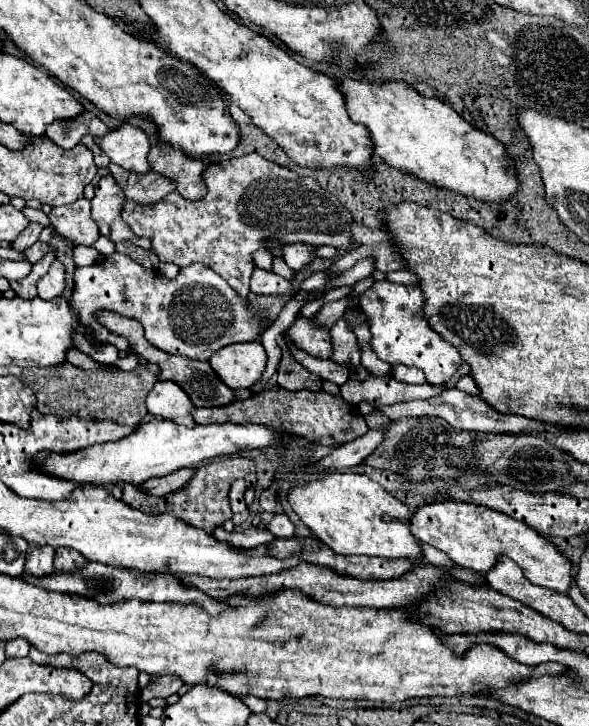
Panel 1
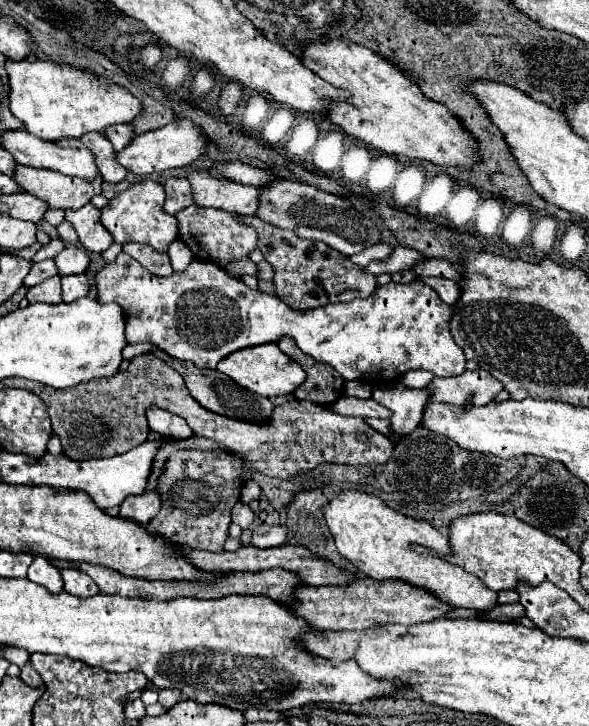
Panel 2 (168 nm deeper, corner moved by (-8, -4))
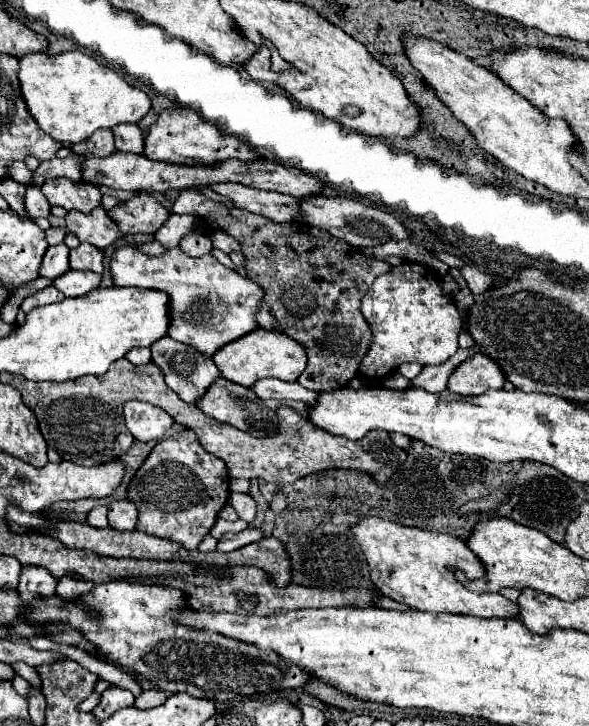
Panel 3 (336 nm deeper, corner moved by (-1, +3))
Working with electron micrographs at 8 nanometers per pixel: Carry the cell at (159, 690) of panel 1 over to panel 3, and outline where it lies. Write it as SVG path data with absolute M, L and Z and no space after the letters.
M147 689L147 691L143 691L143 693L135 699L135 707L137 707L137 709L159 707L159 705L163 705L163 701L165 701L167 697L169 697L169 695L165 695L165 691L159 691L159 689Z

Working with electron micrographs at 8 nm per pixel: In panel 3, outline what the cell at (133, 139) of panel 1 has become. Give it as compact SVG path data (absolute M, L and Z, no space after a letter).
M165 109L159 119L151 125L151 133L145 135L145 149L143 155L147 159L155 161L167 161L167 163L179 163L179 165L209 165L219 163L223 159L235 157L243 161L255 161L259 159L243 141L239 141L233 135L223 135L213 123L199 117L193 109Z

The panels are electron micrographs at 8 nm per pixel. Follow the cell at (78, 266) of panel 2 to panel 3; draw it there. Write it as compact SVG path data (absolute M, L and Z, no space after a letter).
M81 243L69 251L69 267L77 271L103 271L103 253L91 243Z

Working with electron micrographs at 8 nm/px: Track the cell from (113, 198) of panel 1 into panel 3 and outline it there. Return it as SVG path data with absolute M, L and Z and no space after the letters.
M135 193L133 199L119 201L107 211L121 233L157 233L169 219L169 211L151 195Z

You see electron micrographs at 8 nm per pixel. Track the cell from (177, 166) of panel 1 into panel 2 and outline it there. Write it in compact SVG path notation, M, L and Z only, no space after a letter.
M194 170L188 180L192 182L194 200L198 206L210 206L250 216L254 216L258 210L258 188L244 184L228 184L228 180L212 180L212 176L208 176L208 172L204 170Z

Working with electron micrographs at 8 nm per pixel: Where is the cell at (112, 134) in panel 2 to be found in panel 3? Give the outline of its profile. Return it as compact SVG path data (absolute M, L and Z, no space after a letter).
M119 125L113 129L115 137L115 149L127 151L127 153L143 153L143 131L137 125Z

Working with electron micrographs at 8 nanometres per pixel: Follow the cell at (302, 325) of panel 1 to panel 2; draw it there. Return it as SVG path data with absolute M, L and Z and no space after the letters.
M120 252L116 260L104 266L98 276L98 300L100 302L116 302L128 312L136 312L132 316L132 324L128 324L128 340L130 344L136 342L152 342L172 358L194 362L198 368L216 368L216 364L226 358L228 354L280 340L280 336L292 336L298 348L312 358L334 366L346 380L366 380L368 384L380 386L386 382L398 380L408 370L430 370L434 376L458 376L466 368L464 352L456 346L450 334L450 318L452 308L440 300L440 296L424 282L412 280L408 284L390 282L386 286L378 286L372 296L364 300L328 304L324 308L296 312L288 308L278 296L266 294L262 290L248 288L240 278L224 274L224 270L210 260L194 258L184 272L174 272L170 276L156 276L150 274L146 268L140 266L132 256Z

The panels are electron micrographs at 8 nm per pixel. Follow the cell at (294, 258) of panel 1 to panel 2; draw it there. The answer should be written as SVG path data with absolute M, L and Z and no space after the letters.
M376 244L376 246L372 246L372 248L368 248L368 250L362 250L360 254L352 256L350 260L352 260L354 264L366 268L370 262L384 262L386 258L390 258L392 250L394 250L392 244Z

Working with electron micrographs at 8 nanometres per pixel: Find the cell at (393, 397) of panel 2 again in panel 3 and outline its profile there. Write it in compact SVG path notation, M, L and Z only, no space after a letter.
M473 347L471 351L463 351L463 349L459 349L459 351L457 351L449 361L445 361L443 365L425 365L423 371L411 381L409 387L413 387L413 389L433 391L433 393L443 391L443 389L447 387L447 379L449 379L449 375L453 373L453 369L455 369L459 363L463 363L467 357L475 355L477 351L479 351L477 347Z

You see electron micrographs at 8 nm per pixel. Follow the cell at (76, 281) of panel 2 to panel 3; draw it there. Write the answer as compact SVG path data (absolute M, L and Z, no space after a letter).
M67 271L61 277L53 279L53 285L65 295L65 297L81 297L93 289L99 287L101 275L93 271Z

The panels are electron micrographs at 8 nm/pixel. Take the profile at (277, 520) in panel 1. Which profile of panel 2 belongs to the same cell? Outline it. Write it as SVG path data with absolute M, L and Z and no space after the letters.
M268 524L258 526L250 540L250 544L258 546L258 548L272 548L272 546L280 546L284 542L286 542L284 526L268 526Z

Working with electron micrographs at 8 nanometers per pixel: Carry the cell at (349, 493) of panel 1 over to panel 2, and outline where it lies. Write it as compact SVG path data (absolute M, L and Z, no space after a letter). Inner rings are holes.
M358 490L342 492L324 506L324 518L336 540L338 552L344 558L352 560L352 564L356 564L366 576L374 580L402 580L414 584L452 608L472 608L488 612L498 606L498 592L492 592L488 586L480 584L476 576L440 558L452 552L450 542L442 532L434 530L422 520L406 518L394 512L378 496ZM414 546L424 546L428 552L418 554Z

